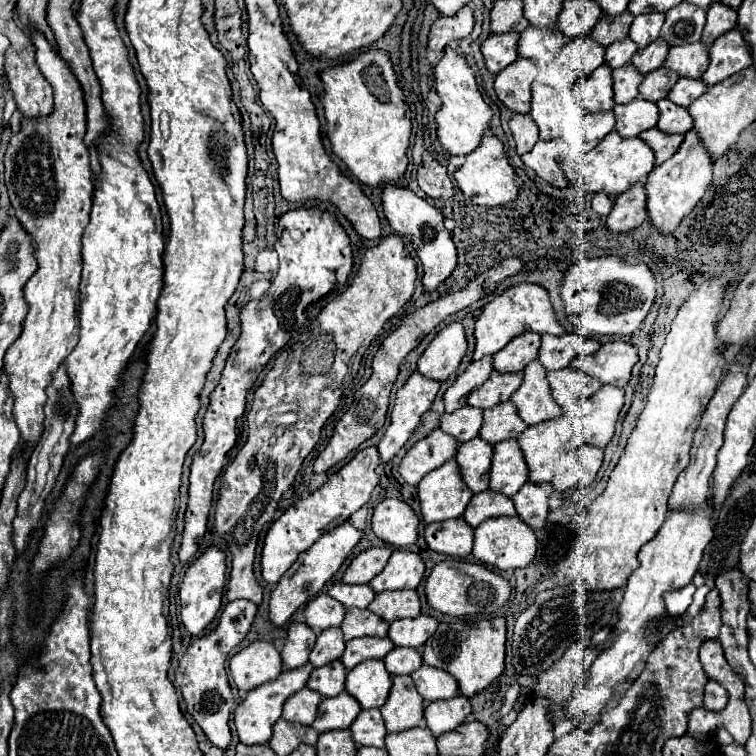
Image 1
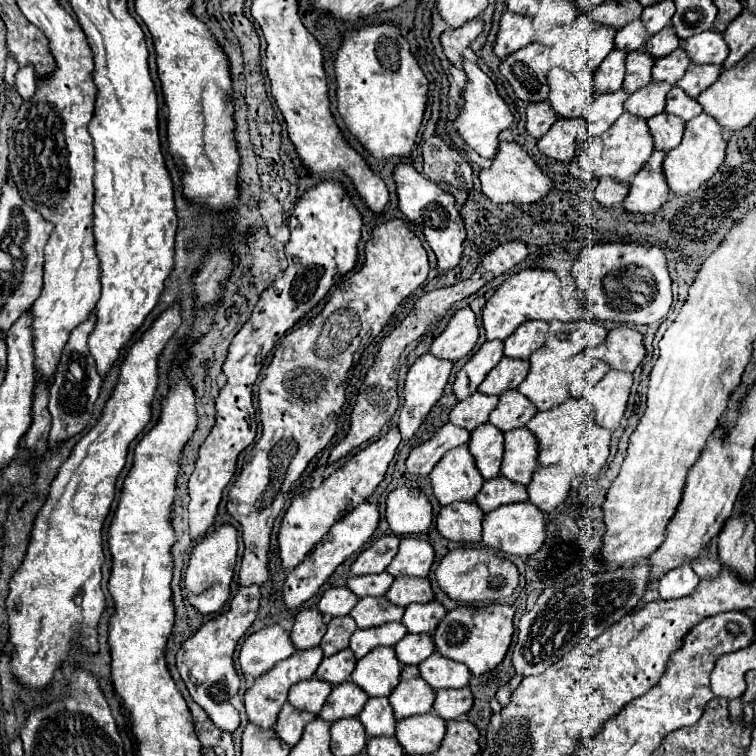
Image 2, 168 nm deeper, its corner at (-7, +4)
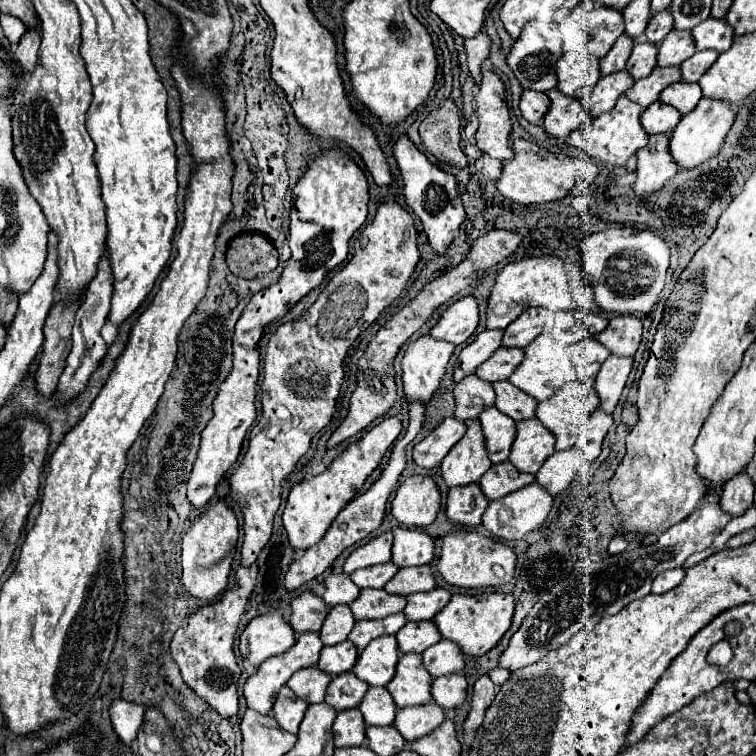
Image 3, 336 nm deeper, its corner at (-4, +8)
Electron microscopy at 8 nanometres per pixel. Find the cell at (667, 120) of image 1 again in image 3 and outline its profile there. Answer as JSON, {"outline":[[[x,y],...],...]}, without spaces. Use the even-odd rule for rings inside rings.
{"outline":[[[679,80],[677,84],[671,84],[669,88],[665,88],[661,92],[659,100],[665,102],[665,104],[675,106],[681,114],[687,114],[687,112],[691,112],[697,106],[701,96],[703,94],[701,94],[701,88],[699,88],[697,82],[683,82],[683,80]]]}

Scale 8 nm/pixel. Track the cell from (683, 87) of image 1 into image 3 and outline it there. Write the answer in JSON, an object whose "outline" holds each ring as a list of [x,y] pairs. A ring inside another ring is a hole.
{"outline":[[[701,50],[701,52],[695,52],[691,58],[687,58],[683,64],[681,64],[681,74],[683,74],[683,80],[685,82],[697,82],[707,70],[709,66],[713,66],[713,62],[717,60],[717,52],[713,50]]]}

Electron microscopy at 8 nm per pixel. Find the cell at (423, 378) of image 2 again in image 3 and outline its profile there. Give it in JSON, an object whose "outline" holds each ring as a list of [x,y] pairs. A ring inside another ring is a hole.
{"outline":[[[431,334],[409,342],[401,360],[403,388],[407,400],[427,402],[431,398],[431,394],[439,388],[453,348],[453,344],[437,340]]]}

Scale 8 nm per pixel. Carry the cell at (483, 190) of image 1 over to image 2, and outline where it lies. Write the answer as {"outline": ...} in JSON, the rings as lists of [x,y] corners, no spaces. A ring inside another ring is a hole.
{"outline":[[[500,140],[498,152],[492,158],[492,166],[486,170],[480,170],[478,178],[482,184],[482,192],[494,204],[506,204],[506,202],[532,204],[532,202],[538,202],[552,188],[552,180],[538,170],[532,158],[516,142],[506,142],[506,140]]]}

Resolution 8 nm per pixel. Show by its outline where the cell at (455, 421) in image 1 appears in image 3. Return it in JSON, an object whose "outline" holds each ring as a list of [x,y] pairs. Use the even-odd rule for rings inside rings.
{"outline":[[[477,374],[465,376],[455,384],[455,418],[469,420],[477,418],[483,408],[495,402],[495,390],[491,384],[481,380]]]}

